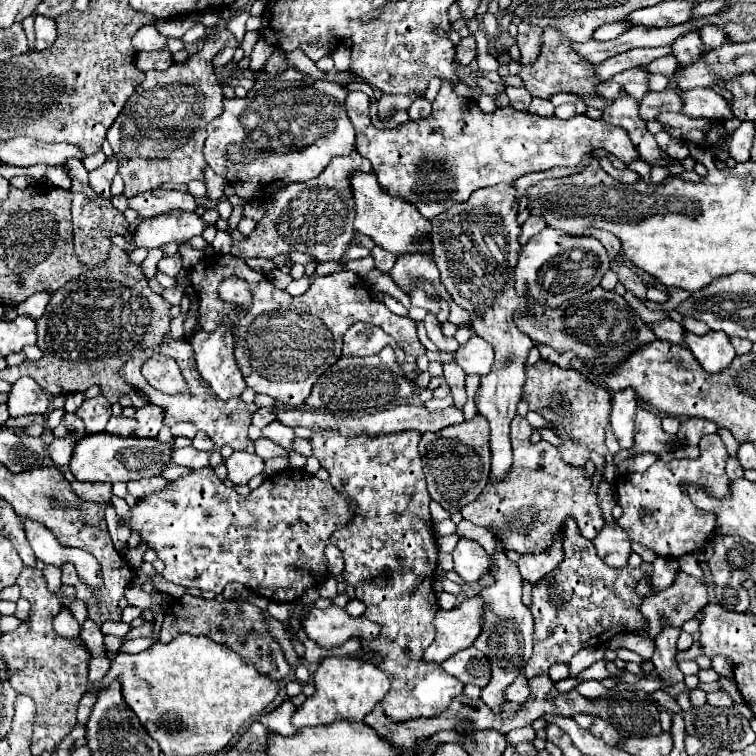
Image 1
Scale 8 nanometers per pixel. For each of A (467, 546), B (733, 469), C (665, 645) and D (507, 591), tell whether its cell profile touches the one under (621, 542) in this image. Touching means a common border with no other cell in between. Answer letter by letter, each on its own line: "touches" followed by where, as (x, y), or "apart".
A: apart
B: apart
C: apart
D: apart

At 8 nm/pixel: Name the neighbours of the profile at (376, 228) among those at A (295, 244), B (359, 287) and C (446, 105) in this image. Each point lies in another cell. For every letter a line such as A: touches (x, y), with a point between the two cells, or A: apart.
A: touches (352, 195)
B: apart
C: touches (399, 197)

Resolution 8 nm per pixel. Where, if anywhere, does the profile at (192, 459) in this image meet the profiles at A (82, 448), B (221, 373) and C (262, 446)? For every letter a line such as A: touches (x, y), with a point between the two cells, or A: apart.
A: touches (171, 456)
B: apart
C: apart

